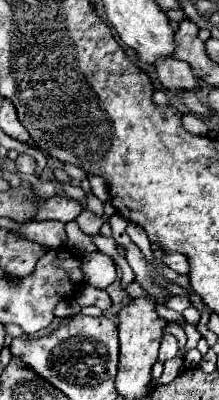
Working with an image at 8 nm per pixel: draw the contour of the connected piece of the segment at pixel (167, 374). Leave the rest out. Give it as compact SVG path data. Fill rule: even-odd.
M179 352L177 356L171 360L164 363L164 371L162 376L156 381L156 384L167 384L171 382L182 373L184 370L184 361L181 353Z

